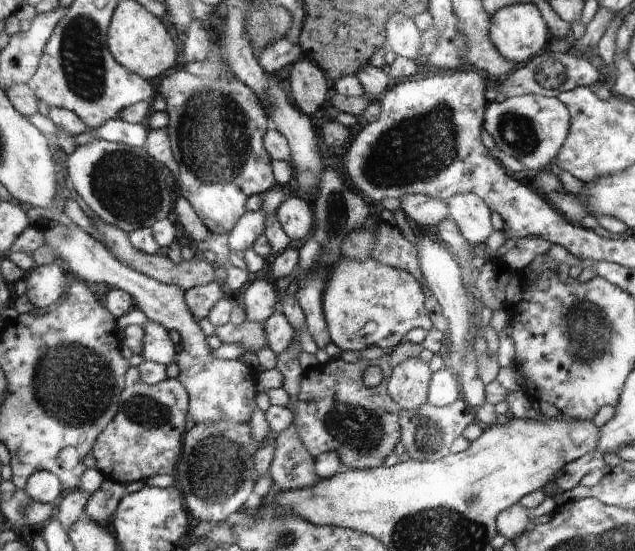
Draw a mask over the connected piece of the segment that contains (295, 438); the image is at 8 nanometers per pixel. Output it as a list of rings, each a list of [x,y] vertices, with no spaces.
[[[295,425],[276,438],[276,448],[268,474],[278,490],[311,489],[321,481],[317,475],[315,457],[300,439]]]

